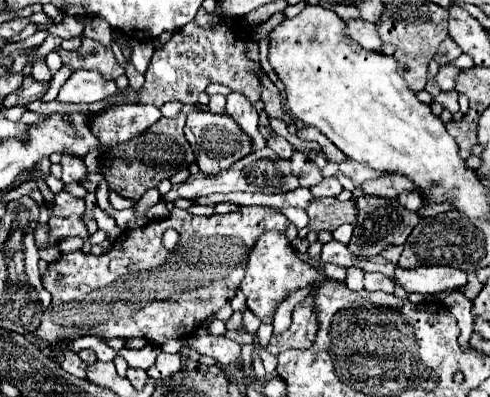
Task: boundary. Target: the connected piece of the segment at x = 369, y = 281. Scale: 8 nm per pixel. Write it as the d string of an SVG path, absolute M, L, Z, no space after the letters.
M366 272L364 274L364 288L368 292L374 292L374 290L382 290L382 292L394 292L394 282L390 278L386 278L384 274L378 274L378 272Z

